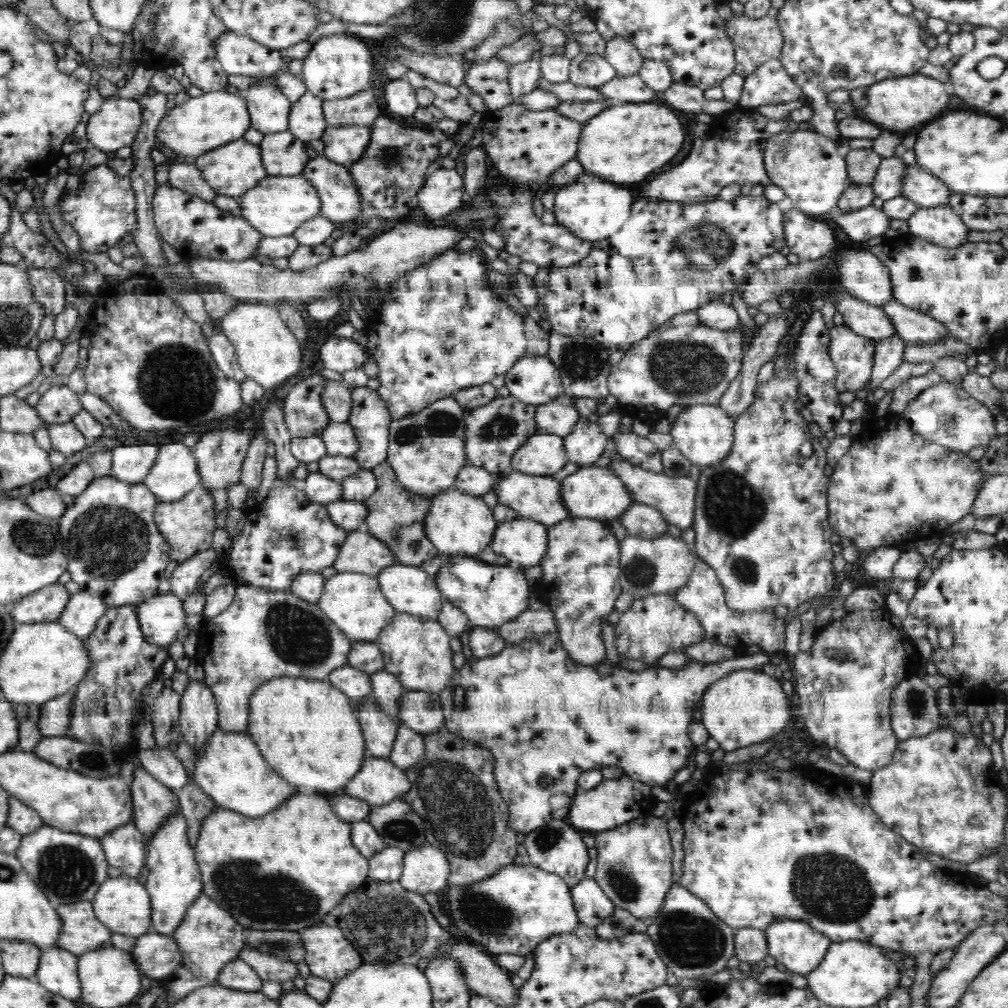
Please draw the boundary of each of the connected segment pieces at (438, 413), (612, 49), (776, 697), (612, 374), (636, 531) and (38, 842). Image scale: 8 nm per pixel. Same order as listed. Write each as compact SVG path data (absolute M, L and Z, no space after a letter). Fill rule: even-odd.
M444 398L421 410L418 415L411 415L401 420L393 420L389 427L389 448L387 462L394 469L400 484L410 492L417 492L426 498L439 496L442 492L454 489L456 474L467 465L467 422L465 410L454 398Z
M618 36L607 42L603 57L616 69L619 76L638 74L645 60L630 41Z
M740 670L724 676L708 688L700 702L700 709L702 724L726 752L762 744L778 732L784 732L784 728L792 722L790 696L784 694L778 679L760 670Z
M696 311L684 312L680 315L674 315L669 321L661 324L654 329L646 338L640 340L640 342L633 343L631 347L625 351L619 363L616 363L609 372L608 375L608 388L610 388L610 395L618 398L620 404L624 404L624 412L626 410L632 410L632 413L636 415L636 410L648 410L648 415L664 414L668 408L672 406L682 406L682 408L692 408L697 405L718 405L720 398L726 393L726 388L732 383L732 380L736 379L736 376L740 374L742 370L742 360L744 360L744 352L746 352L746 346L744 346L746 338L742 336L742 330L728 330L708 327L704 323L700 323L700 317Z
M635 502L618 520L630 536L651 540L667 535L669 523L658 507L652 505Z
M48 825L23 835L15 855L29 878L42 888L42 893L56 909L64 904L93 902L99 887L109 878L110 866L100 839L76 832L64 832Z

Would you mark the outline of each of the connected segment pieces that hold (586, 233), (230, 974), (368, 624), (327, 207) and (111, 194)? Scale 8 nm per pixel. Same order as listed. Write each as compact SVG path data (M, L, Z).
M584 172L579 180L572 185L564 185L555 194L553 213L556 223L567 228L581 240L596 243L598 240L608 239L620 231L631 216L634 198L630 190L616 187L616 184L606 182L590 172Z
M240 958L228 962L221 968L217 982L226 988L246 992L258 992L263 986L263 980L258 973Z
M358 572L336 573L325 580L317 605L352 641L375 642L397 612L384 597L376 577Z
M317 156L309 158L302 176L319 192L319 216L337 224L352 223L360 216L362 197L348 166Z
M107 164L81 176L77 190L64 190L59 206L62 219L79 236L80 246L92 254L109 253L116 244L132 244L136 233L136 196L130 176L118 175Z

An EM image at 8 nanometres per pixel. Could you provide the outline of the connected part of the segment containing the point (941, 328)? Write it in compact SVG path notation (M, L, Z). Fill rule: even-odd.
M896 299L882 306L896 327L896 334L906 345L936 344L942 338L951 338L946 325L938 320L900 304Z

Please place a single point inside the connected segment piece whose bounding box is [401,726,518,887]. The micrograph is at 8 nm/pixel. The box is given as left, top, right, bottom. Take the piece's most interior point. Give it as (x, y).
(455, 790)

